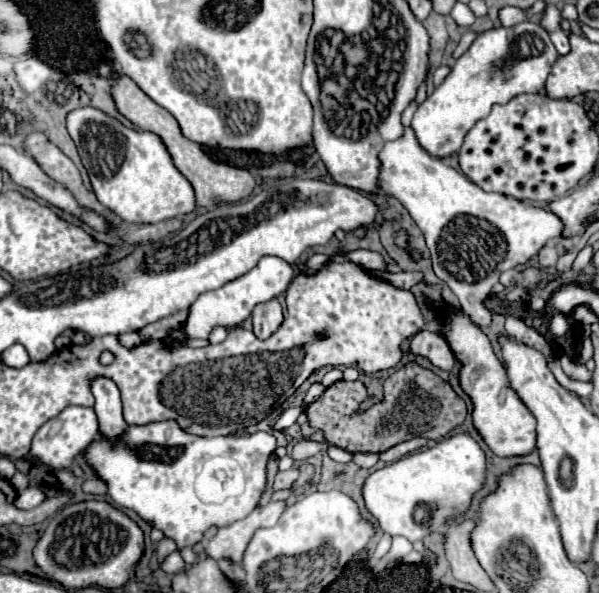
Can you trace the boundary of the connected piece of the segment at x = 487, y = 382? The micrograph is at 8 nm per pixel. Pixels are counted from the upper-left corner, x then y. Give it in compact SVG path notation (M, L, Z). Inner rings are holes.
M450 310L446 338L450 348L456 352L458 360L462 362L460 386L472 398L474 404L472 418L478 434L484 438L484 442L490 446L490 450L496 456L508 458L508 456L532 454L536 450L536 420L510 388L506 370L502 362L494 356L486 334L478 326L474 326L470 318L466 318L466 314L458 314Z

